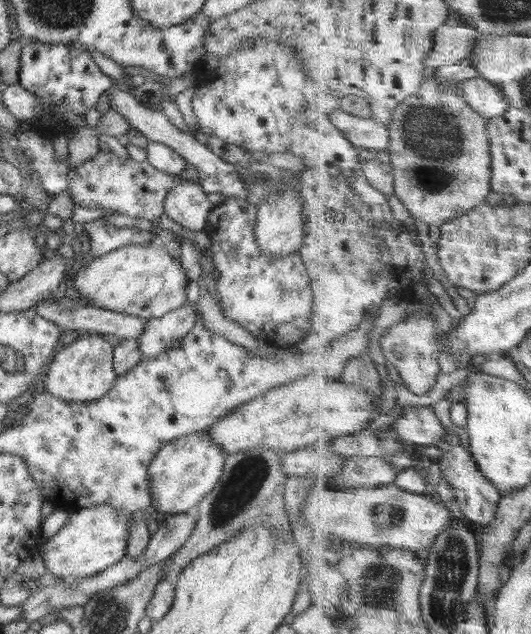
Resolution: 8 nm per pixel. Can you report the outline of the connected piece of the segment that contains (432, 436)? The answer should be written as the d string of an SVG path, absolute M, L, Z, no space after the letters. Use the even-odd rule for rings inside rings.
M406 406L391 429L404 440L428 446L445 443L449 435L445 423L430 406Z

